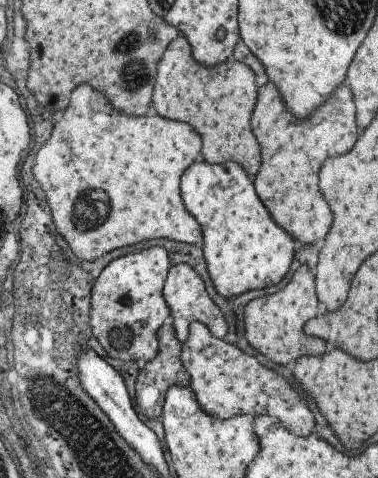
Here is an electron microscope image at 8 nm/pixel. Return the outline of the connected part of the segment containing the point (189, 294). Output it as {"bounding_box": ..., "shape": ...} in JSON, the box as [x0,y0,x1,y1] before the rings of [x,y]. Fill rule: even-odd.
{"bounding_box":[162,263,226,344],"shape":[[[186,263],[171,265],[168,269],[162,289],[163,299],[172,316],[172,328],[176,340],[182,344],[187,339],[188,325],[198,321],[202,323],[217,339],[226,334],[226,323],[220,309],[210,300],[202,279]]]}

